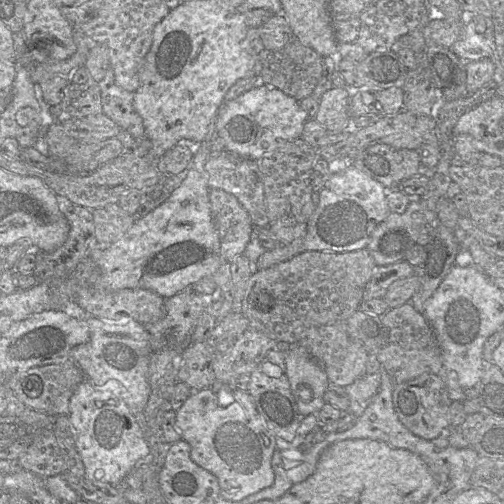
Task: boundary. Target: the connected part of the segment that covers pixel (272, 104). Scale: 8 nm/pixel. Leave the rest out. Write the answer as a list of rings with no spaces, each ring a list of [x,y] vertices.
[[[259,84],[223,104],[217,115],[217,129],[219,136],[224,140],[225,150],[240,157],[259,161],[264,155],[273,152],[281,145],[302,138],[306,121],[305,112],[299,106],[299,101],[275,87]]]

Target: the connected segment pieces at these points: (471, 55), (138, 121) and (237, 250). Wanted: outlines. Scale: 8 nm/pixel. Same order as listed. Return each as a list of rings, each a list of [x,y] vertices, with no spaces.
[[[471,11],[463,12],[461,36],[449,48],[464,60],[473,61],[481,58],[491,58],[495,63],[498,63],[495,49],[488,44],[488,39],[475,29],[475,15],[479,14],[474,14]]]
[[[108,68],[99,82],[102,114],[128,131],[136,140],[147,138],[143,120],[134,108],[134,92],[127,91],[115,82],[112,68]]]
[[[211,189],[209,198],[220,241],[220,257],[230,264],[235,257],[244,253],[254,226],[235,196],[220,189]]]

